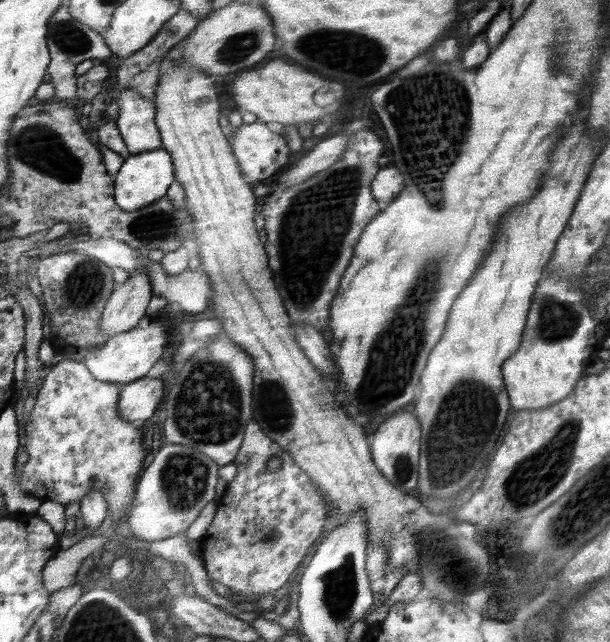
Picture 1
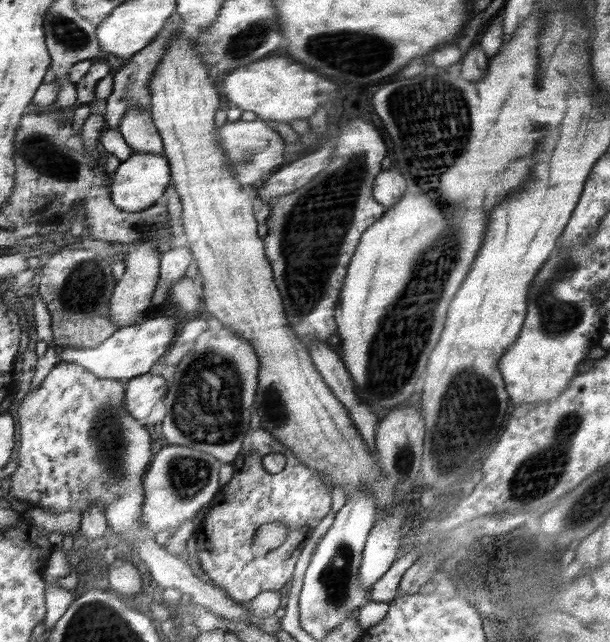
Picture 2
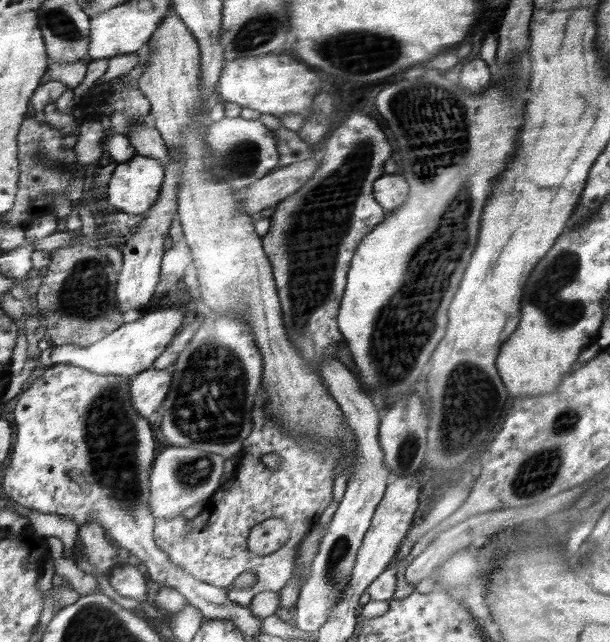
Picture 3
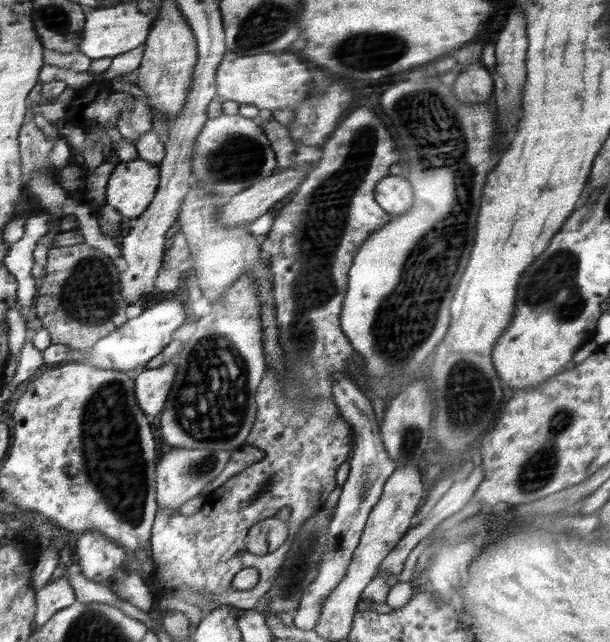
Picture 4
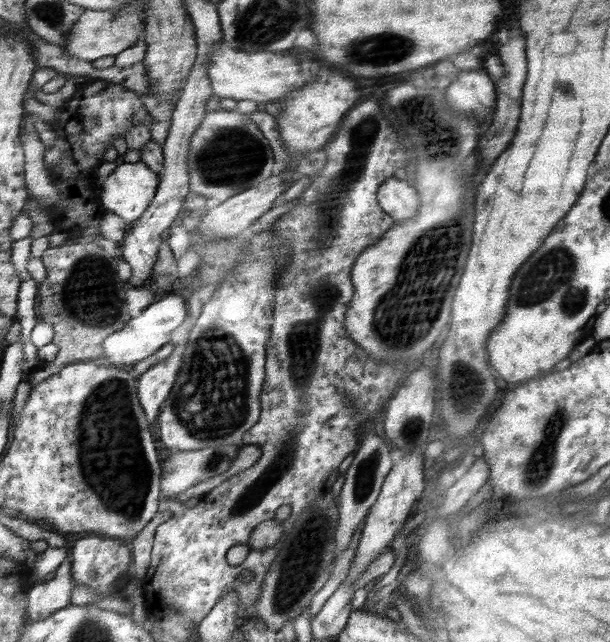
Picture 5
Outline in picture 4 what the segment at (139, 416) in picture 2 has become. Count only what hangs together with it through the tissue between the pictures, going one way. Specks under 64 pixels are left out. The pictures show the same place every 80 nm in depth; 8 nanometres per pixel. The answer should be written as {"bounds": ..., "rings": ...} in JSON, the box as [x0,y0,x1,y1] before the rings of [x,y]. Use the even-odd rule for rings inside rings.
{"bounds":[136,354,179,414],"rings":[[[179,354],[161,366],[160,368],[150,368],[139,370],[136,376],[136,402],[139,403],[140,410],[144,414],[158,414],[164,406],[164,400],[168,398],[168,392],[172,388],[174,376],[176,376],[176,364],[178,364]]]}

